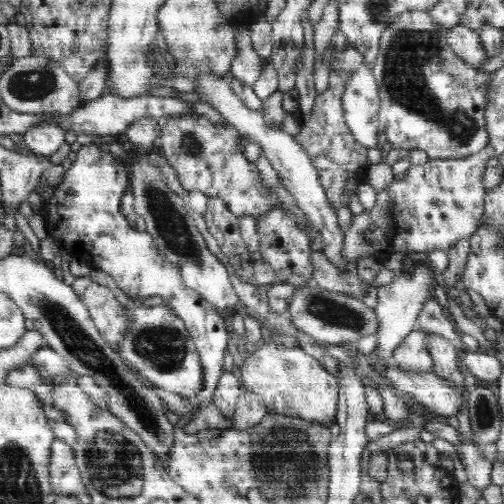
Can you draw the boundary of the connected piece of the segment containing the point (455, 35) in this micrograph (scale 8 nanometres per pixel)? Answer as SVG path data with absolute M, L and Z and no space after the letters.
M464 25L450 27L446 41L456 56L464 59L472 67L479 67L481 62L486 60L487 54L482 47L480 35Z

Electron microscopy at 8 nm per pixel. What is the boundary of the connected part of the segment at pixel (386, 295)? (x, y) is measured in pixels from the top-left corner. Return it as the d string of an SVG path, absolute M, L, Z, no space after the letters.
M418 264L412 270L398 272L393 282L377 288L377 305L373 309L377 314L379 327L375 332L378 348L371 352L374 359L378 359L378 361L391 360L398 346L412 331L417 329L415 320L430 296L430 288L434 288L439 283L435 281L440 281L439 273L436 271L431 275L429 268Z

